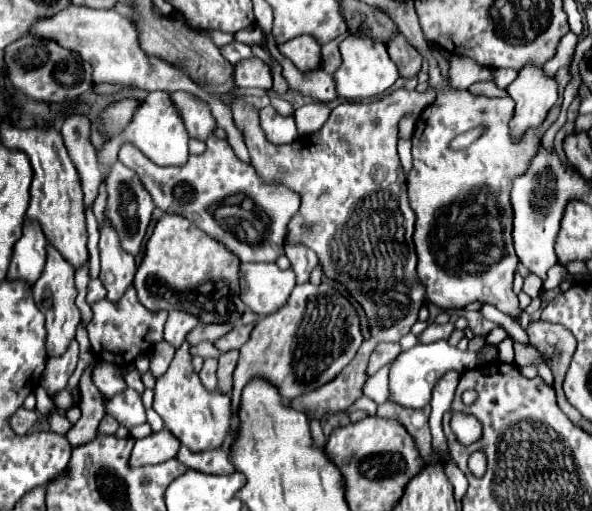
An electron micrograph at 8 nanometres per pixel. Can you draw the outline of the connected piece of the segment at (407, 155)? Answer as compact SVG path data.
M399 139L397 147L399 147L399 155L401 155L401 165L403 165L405 173L409 173L409 169L411 169L411 139Z

